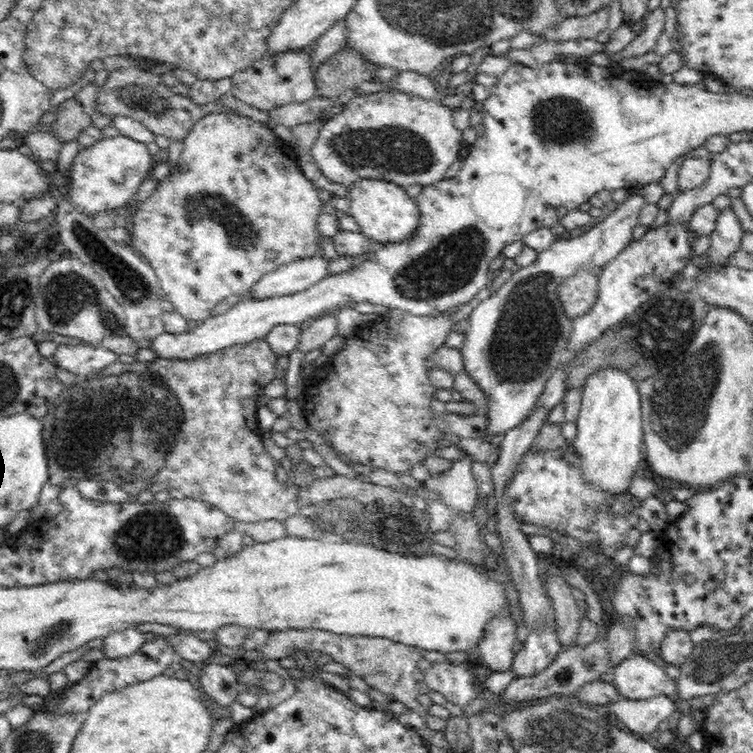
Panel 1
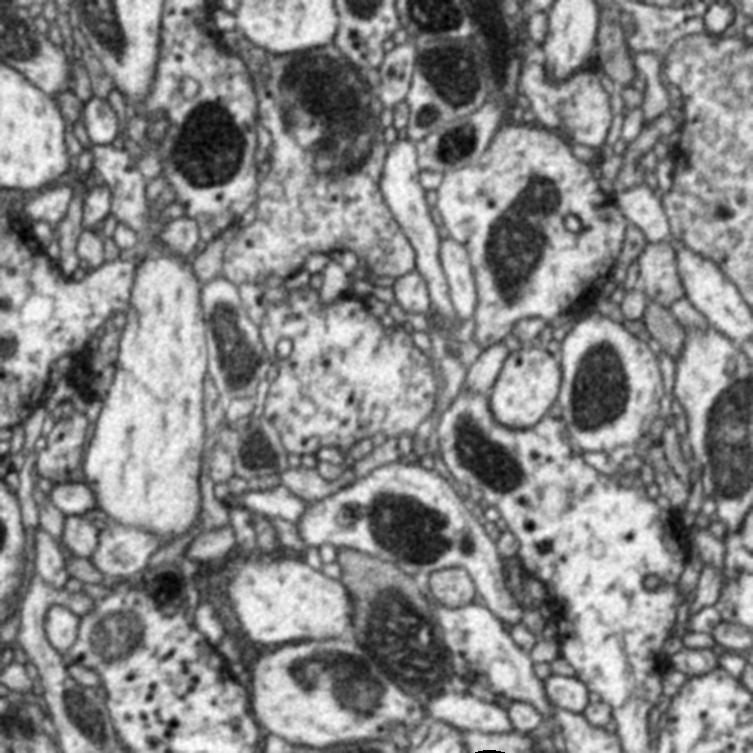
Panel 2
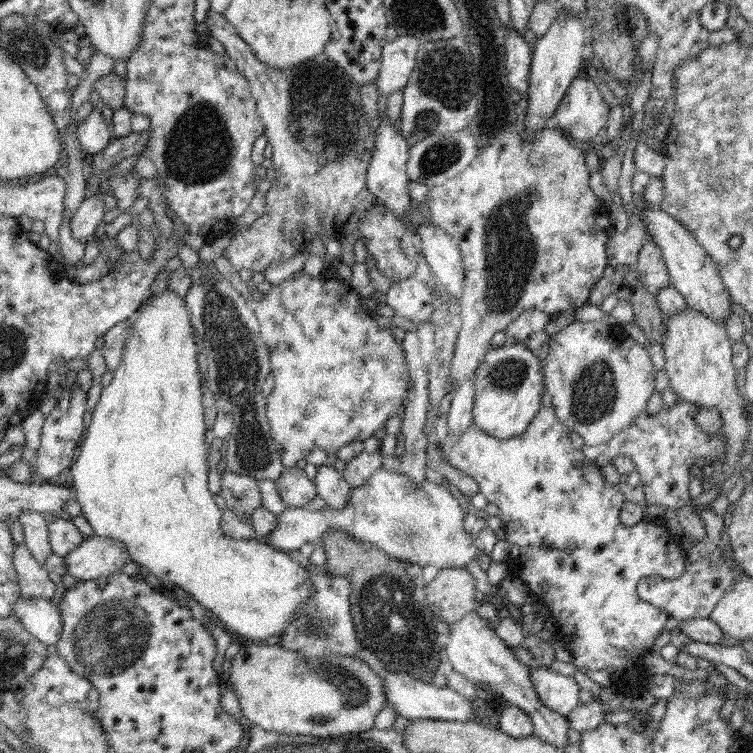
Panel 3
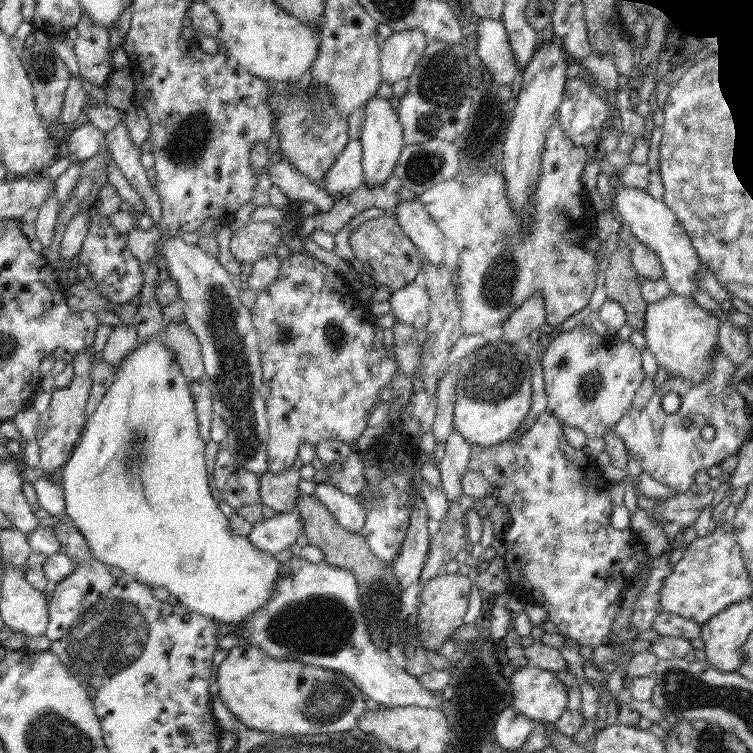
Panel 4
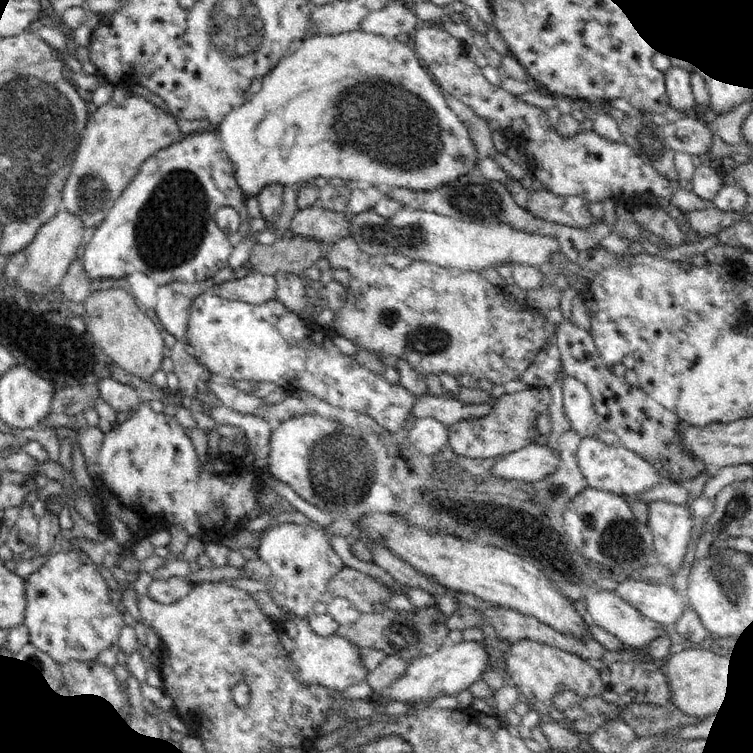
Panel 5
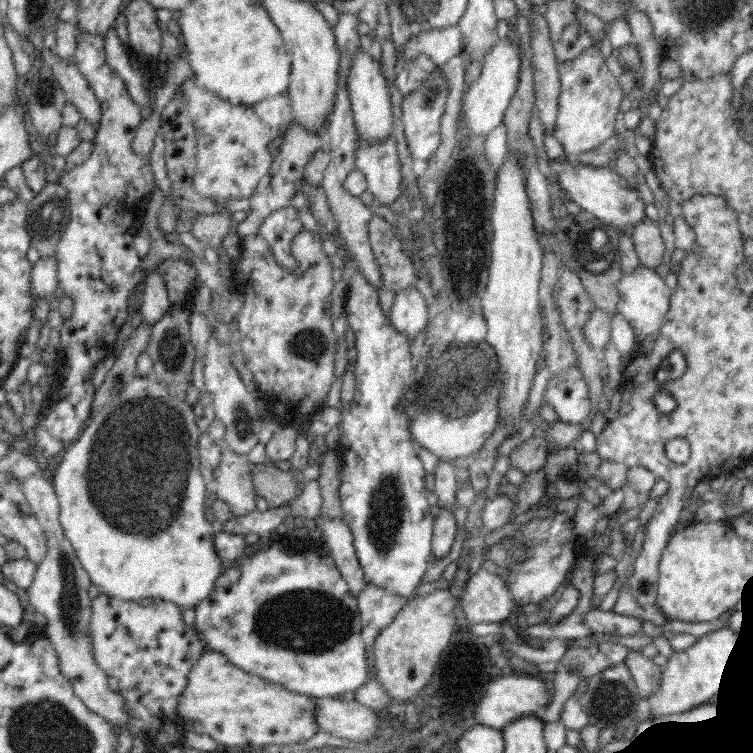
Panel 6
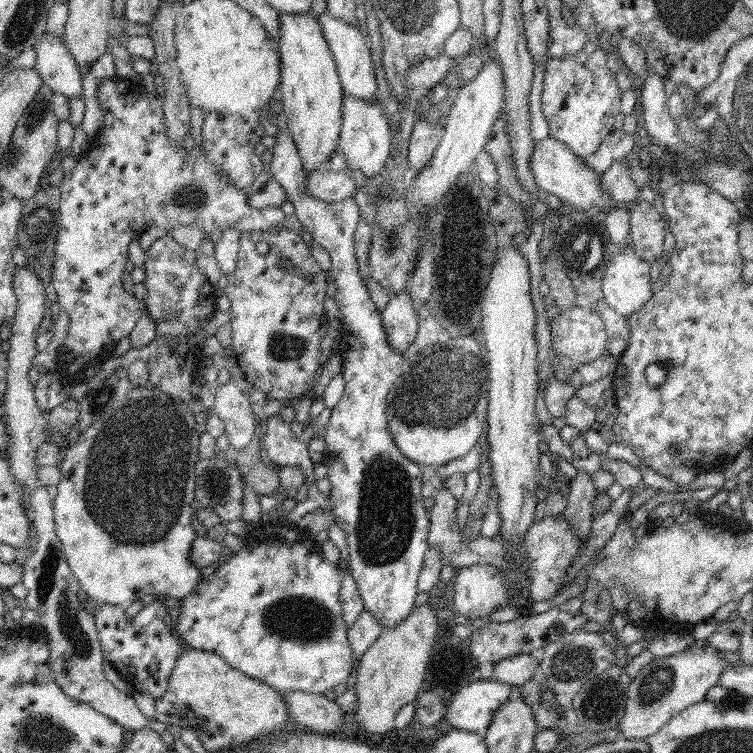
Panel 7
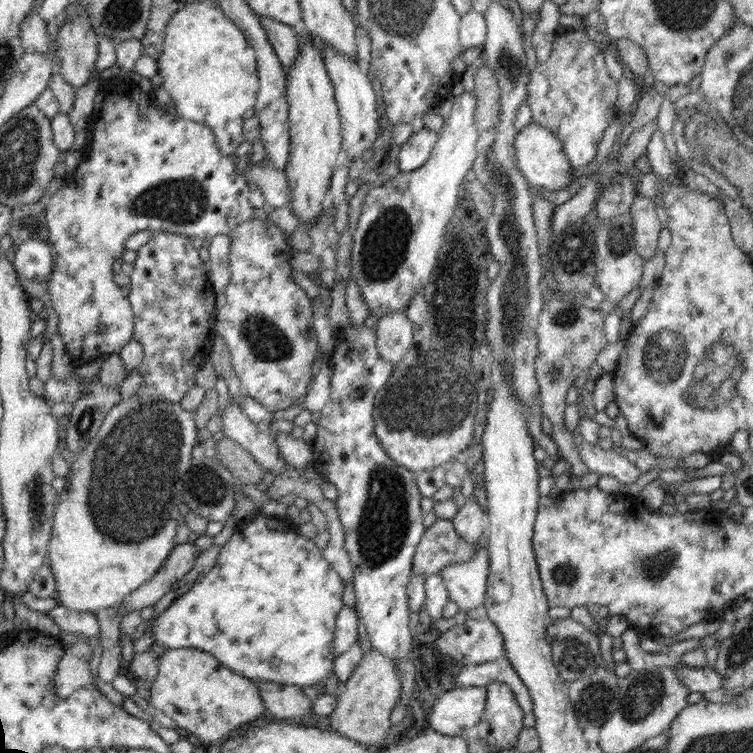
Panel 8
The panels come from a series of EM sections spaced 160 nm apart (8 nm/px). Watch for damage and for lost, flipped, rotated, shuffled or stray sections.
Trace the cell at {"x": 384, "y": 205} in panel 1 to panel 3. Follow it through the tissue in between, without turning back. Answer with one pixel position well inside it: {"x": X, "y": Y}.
{"x": 508, "y": 387}

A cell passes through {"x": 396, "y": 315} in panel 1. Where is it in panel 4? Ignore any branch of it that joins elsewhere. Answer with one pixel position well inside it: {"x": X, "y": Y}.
{"x": 317, "y": 339}

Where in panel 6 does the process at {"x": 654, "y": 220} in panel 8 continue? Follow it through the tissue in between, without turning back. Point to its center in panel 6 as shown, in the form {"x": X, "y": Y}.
{"x": 648, "y": 239}

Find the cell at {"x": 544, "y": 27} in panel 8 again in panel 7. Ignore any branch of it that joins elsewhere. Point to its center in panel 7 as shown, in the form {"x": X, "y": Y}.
{"x": 566, "y": 39}

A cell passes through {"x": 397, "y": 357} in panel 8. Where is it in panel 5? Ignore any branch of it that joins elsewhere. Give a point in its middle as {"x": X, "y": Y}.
{"x": 428, "y": 437}

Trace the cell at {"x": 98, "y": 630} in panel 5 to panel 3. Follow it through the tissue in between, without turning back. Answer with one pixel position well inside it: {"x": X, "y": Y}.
{"x": 694, "y": 594}

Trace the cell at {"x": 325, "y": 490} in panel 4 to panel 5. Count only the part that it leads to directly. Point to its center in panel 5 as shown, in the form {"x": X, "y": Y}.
{"x": 256, "y": 289}

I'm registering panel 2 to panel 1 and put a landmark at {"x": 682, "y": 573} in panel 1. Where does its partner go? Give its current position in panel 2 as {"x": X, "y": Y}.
{"x": 178, "y": 681}

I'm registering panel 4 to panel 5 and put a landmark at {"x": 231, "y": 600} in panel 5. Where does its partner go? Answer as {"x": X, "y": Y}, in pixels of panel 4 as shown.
{"x": 638, "y": 429}

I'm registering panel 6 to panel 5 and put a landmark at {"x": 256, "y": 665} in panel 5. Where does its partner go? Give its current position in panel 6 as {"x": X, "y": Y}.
{"x": 689, "y": 381}

